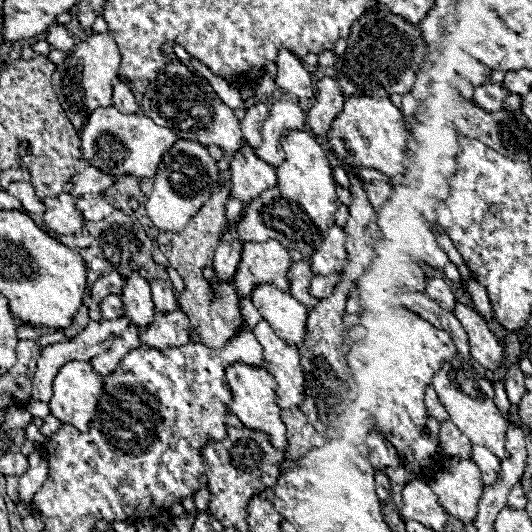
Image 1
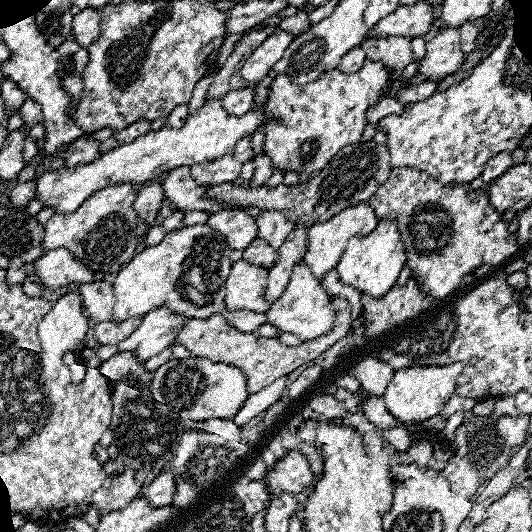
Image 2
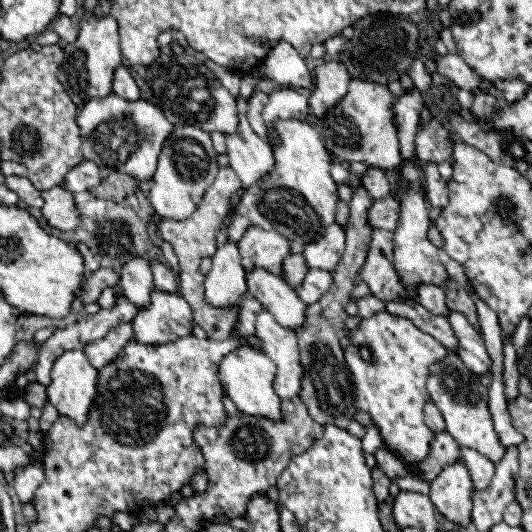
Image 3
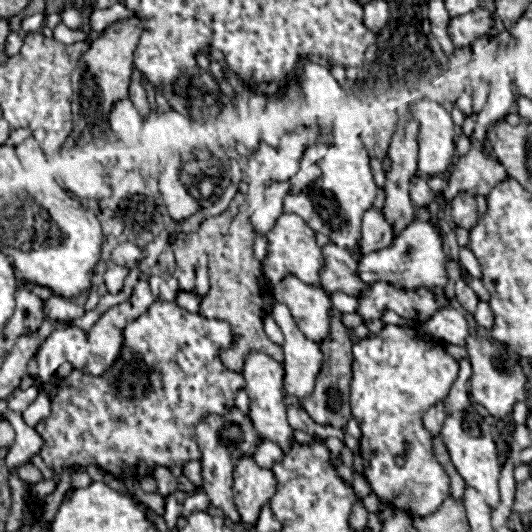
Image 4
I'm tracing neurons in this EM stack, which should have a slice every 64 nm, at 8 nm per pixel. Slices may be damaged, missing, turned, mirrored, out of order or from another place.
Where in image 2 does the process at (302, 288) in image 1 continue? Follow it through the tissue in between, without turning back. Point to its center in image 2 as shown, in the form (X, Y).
(260, 251)

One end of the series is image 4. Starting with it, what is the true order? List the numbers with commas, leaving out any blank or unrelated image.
4, 1, 3, 2

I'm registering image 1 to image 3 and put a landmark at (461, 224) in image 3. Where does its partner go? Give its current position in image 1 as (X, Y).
(463, 215)

